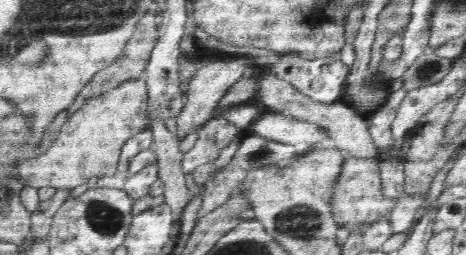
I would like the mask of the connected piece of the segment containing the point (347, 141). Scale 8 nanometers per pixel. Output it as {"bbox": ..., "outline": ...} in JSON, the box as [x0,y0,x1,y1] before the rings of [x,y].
{"bbox":[244,66,380,159],"outline":[[[266,66],[248,67],[244,71],[244,76],[256,76],[258,78],[256,95],[260,96],[262,103],[266,107],[270,107],[272,112],[288,114],[291,117],[296,117],[296,119],[302,119],[302,121],[323,127],[324,131],[328,133],[328,137],[332,139],[329,143],[330,147],[332,145],[338,147],[344,157],[370,159],[370,157],[378,157],[380,155],[380,149],[372,141],[372,136],[369,132],[369,122],[365,119],[365,115],[358,114],[347,104],[341,101],[327,104],[309,99],[307,95],[300,93],[292,84],[280,79]]]}

